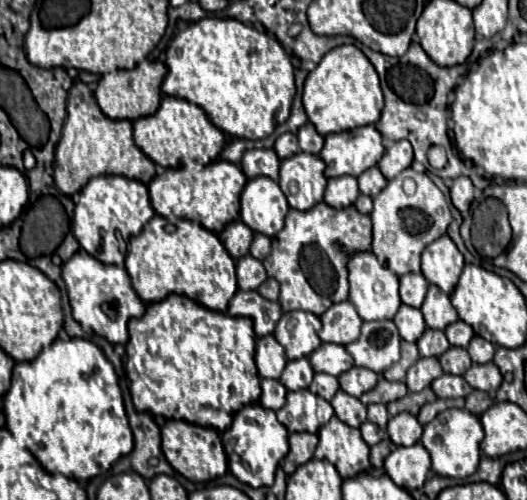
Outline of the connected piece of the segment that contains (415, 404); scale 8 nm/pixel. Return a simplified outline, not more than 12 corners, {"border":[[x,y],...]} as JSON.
{"border":[[433,390],[407,392],[387,404],[391,416],[401,412],[417,416],[421,406],[435,400]]}

